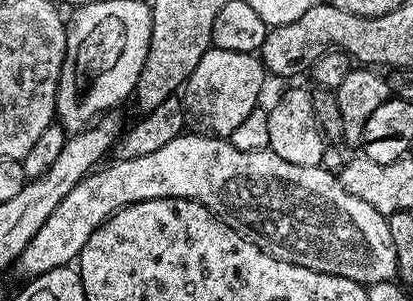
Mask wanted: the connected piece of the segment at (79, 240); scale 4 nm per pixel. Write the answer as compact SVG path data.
M209 133L190 134L178 135L168 141L168 145L156 149L156 153L132 157L132 161L114 161L111 167L103 166L83 177L74 186L72 193L68 193L68 197L64 197L64 201L52 209L52 217L40 225L36 237L28 241L24 253L18 259L16 271L25 277L33 277L73 264L84 245L88 245L88 237L92 237L98 226L111 219L121 207L149 199L191 199L204 205L216 218L224 221L224 225L255 243L261 251L280 261L336 277L348 277L348 281L363 285L389 283L397 276L396 251L392 245L392 233L388 233L387 216L372 209L368 201L352 197L352 193L340 185L333 170L325 171L322 165L294 165L281 160L269 149L241 151L225 138Z

